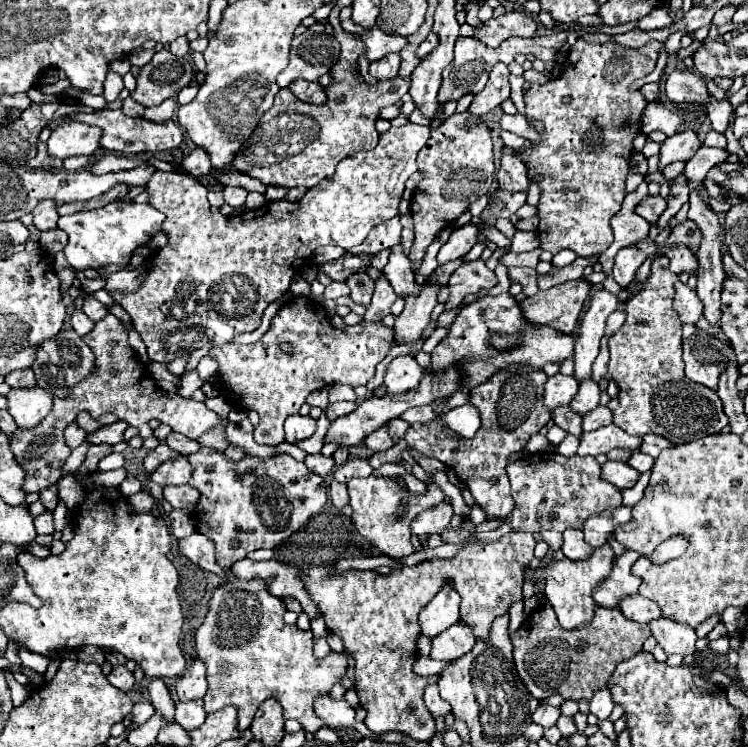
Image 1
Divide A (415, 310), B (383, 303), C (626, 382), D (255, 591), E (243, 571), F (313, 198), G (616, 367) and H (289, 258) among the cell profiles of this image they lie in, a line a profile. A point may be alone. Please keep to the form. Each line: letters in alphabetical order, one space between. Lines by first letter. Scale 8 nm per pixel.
A
B
C G
D
E
F H

